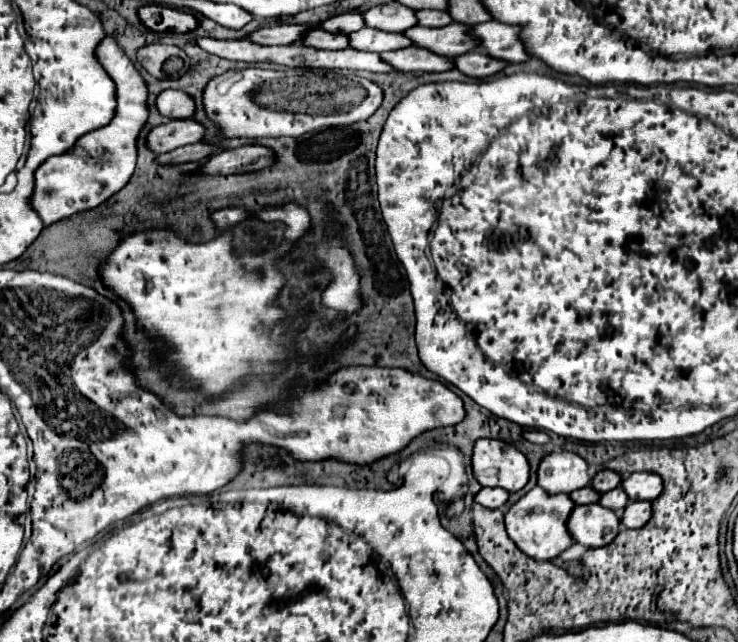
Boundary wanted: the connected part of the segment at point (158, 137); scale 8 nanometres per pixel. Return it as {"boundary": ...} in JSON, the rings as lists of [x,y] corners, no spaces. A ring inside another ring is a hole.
{"boundary":[[[170,120],[166,124],[156,126],[148,134],[148,146],[156,154],[164,154],[180,146],[196,144],[204,140],[204,134],[206,134],[206,128],[196,120]]]}

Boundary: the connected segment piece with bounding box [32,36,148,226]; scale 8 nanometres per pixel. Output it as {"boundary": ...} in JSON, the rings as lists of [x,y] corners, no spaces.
{"boundary":[[[106,36],[100,42],[100,46],[96,48],[96,54],[104,70],[116,82],[116,100],[118,100],[116,116],[108,126],[84,134],[74,144],[74,148],[70,148],[66,154],[48,158],[36,170],[36,188],[32,196],[32,206],[36,208],[36,212],[40,214],[46,226],[62,218],[68,218],[76,212],[100,206],[112,194],[116,194],[120,188],[128,184],[136,168],[138,136],[148,120],[146,80],[142,78],[138,68],[132,64],[124,48],[112,36]]]}

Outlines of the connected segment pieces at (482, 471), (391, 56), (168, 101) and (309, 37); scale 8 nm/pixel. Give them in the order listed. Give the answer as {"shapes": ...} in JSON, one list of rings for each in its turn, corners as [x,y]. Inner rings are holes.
{"shapes":[[[[478,440],[474,446],[472,468],[482,486],[500,486],[508,492],[522,490],[530,480],[528,458],[504,440]]],[[[410,46],[394,52],[384,52],[382,58],[400,72],[446,72],[454,70],[452,58],[434,54],[426,48]]],[[[164,90],[158,96],[156,106],[168,118],[192,118],[196,112],[194,98],[182,90]]],[[[322,28],[306,34],[306,38],[302,42],[306,46],[316,46],[320,50],[342,50],[342,48],[350,46],[350,40],[346,34],[332,34],[332,32],[326,32]]]]}

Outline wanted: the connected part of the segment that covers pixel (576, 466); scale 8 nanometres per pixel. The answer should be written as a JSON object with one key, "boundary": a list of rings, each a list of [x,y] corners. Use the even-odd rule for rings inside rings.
{"boundary":[[[552,452],[540,462],[538,484],[550,494],[570,494],[590,486],[590,482],[588,462],[574,452]]]}

